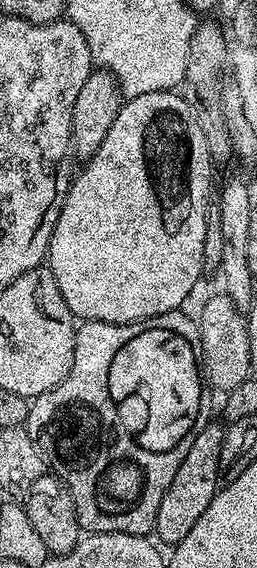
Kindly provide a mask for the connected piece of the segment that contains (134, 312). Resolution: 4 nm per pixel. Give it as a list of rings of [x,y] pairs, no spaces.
[[[170,91],[166,93],[150,93],[149,95],[137,95],[136,97],[126,98],[120,104],[119,113],[116,118],[113,119],[112,126],[109,127],[108,134],[105,135],[105,139],[102,140],[101,145],[97,147],[96,153],[85,161],[82,166],[83,170],[75,177],[75,182],[71,186],[66,186],[65,196],[62,198],[61,204],[57,209],[57,216],[54,218],[53,224],[51,225],[51,241],[47,245],[47,255],[45,258],[46,264],[49,266],[53,279],[57,279],[57,287],[61,291],[61,295],[65,299],[65,303],[69,307],[71,316],[78,319],[80,322],[84,321],[104,321],[105,323],[113,323],[114,325],[126,325],[128,321],[144,321],[146,317],[156,317],[162,313],[173,313],[180,308],[179,305],[191,292],[195,289],[195,284],[199,281],[199,276],[205,273],[203,265],[203,254],[205,244],[205,225],[206,225],[206,211],[209,202],[213,197],[213,189],[211,193],[211,170],[213,170],[213,164],[211,161],[209,147],[206,145],[206,137],[201,131],[201,127],[195,121],[192,116],[192,109],[183,101],[177,94]]]

